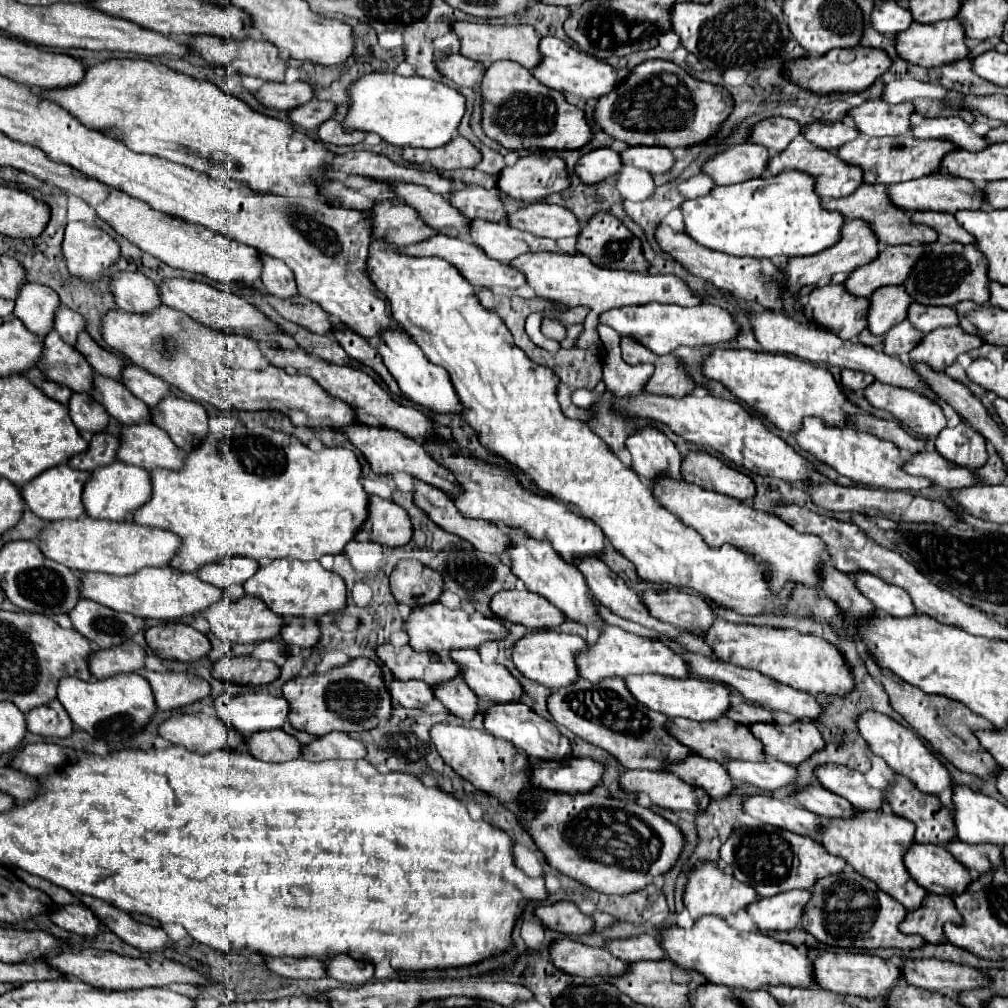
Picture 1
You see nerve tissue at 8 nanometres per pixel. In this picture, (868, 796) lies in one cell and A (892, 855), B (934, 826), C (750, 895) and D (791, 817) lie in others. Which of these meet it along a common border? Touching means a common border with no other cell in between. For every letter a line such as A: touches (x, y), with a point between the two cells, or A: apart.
A: touches (869, 809)
B: touches (884, 801)
C: apart
D: apart

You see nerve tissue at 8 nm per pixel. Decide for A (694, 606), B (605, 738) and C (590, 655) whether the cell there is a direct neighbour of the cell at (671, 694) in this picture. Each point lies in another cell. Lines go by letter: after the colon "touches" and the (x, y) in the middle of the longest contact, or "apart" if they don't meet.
A: apart
B: touches (640, 702)
C: touches (657, 674)

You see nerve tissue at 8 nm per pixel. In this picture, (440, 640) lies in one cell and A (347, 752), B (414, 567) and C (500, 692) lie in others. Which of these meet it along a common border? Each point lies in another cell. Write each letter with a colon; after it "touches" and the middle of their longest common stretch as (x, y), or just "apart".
A: apart
B: touches (424, 604)
C: touches (462, 648)

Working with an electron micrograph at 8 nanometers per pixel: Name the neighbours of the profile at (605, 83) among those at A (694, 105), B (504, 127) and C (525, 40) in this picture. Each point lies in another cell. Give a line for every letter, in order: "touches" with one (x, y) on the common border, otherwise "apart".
A: touches (608, 92)
B: touches (555, 90)
C: touches (541, 54)

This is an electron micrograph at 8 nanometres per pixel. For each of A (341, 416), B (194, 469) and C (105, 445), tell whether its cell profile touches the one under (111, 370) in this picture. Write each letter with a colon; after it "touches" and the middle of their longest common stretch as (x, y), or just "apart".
A: touches (117, 354)
B: apart
C: apart

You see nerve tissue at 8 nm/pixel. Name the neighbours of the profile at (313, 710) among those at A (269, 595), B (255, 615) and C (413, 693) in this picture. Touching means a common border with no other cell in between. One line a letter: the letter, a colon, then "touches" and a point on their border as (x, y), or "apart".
A: apart
B: apart
C: touches (389, 695)

